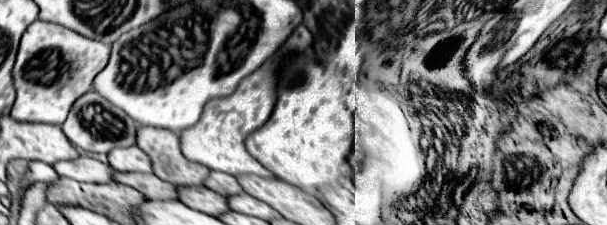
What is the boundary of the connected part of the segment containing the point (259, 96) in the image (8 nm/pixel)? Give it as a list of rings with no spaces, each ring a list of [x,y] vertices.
[[[299,24],[293,30],[293,34],[289,36],[289,40],[283,44],[283,48],[273,58],[269,58],[265,64],[261,64],[261,68],[257,68],[255,72],[245,76],[245,80],[237,86],[237,92],[233,92],[233,96],[221,96],[221,98],[205,104],[205,112],[201,114],[201,120],[193,128],[187,128],[185,132],[181,132],[181,136],[179,136],[181,152],[187,156],[187,160],[199,162],[199,164],[207,166],[209,170],[227,172],[231,176],[257,174],[263,178],[273,178],[273,174],[267,168],[263,168],[245,150],[245,138],[251,132],[255,132],[259,126],[263,126],[275,108],[281,58],[287,52],[293,52],[293,54],[305,52],[311,44],[313,44],[311,32],[305,28],[305,24]]]

